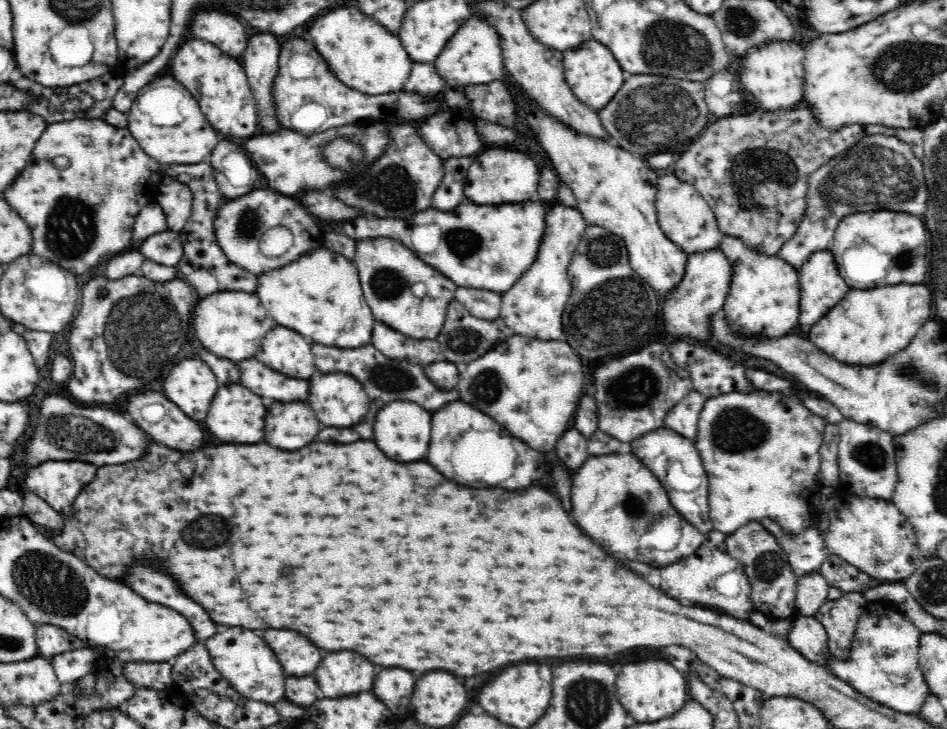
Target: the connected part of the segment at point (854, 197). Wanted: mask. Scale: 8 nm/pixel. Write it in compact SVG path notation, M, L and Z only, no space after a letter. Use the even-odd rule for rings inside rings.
M866 135L808 176L806 214L794 236L782 245L777 256L799 269L810 254L829 248L836 227L845 216L870 211L924 216L928 195L922 159L914 155L908 143L894 136Z

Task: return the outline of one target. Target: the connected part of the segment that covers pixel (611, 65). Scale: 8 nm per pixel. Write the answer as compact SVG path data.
M594 39L588 40L576 48L565 50L563 69L566 82L572 89L575 98L587 104L596 113L614 98L627 77L613 52L605 44L600 44Z

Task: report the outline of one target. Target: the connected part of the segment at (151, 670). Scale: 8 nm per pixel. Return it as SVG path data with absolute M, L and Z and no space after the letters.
M126 662L124 676L136 687L164 690L172 684L172 662Z

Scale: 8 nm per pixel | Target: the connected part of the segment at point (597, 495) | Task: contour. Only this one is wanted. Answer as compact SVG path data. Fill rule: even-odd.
M610 454L590 458L572 475L572 518L582 526L582 530L588 532L588 536L604 542L610 548L610 552L622 554L624 559L637 560L650 567L662 569L694 554L704 542L705 533L688 524L671 505L667 489L658 477L634 454Z

